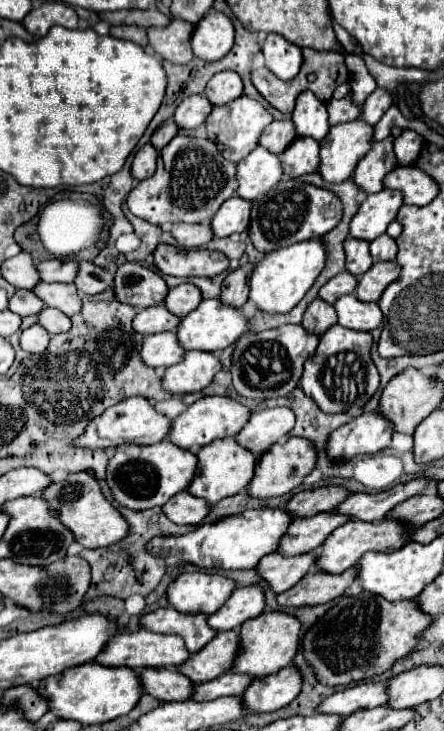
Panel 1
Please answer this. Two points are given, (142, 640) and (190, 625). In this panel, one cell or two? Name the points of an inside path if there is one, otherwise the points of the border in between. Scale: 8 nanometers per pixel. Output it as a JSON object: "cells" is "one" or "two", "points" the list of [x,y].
{"cells":"two","points":[[142,629],[149,630],[150,632],[155,632],[158,634],[175,634],[181,636],[184,639],[184,644],[186,645],[187,651],[191,653]]}

